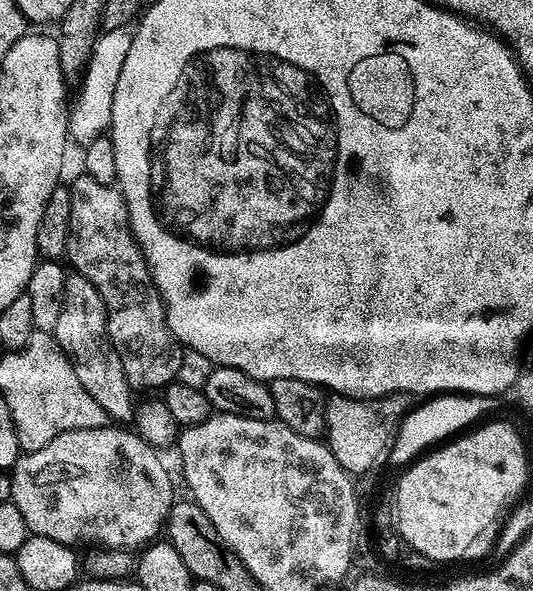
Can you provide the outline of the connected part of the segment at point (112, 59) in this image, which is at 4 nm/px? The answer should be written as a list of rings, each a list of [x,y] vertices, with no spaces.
[[[106,30],[97,37],[94,53],[83,75],[78,102],[68,112],[68,136],[78,146],[85,146],[109,129],[112,106],[116,94],[116,82],[120,82],[120,70],[124,70],[124,58],[128,58],[131,33],[126,30]]]

